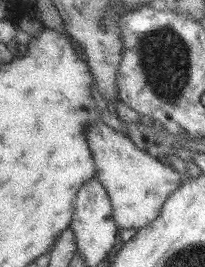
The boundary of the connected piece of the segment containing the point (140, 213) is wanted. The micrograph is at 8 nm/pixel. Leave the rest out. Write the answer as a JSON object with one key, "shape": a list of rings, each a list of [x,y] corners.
{"shape":[[[100,118],[89,125],[87,136],[96,161],[96,175],[111,197],[119,228],[138,230],[154,223],[161,216],[169,197],[181,186],[184,174],[165,160],[139,148],[129,136],[107,126]]]}

